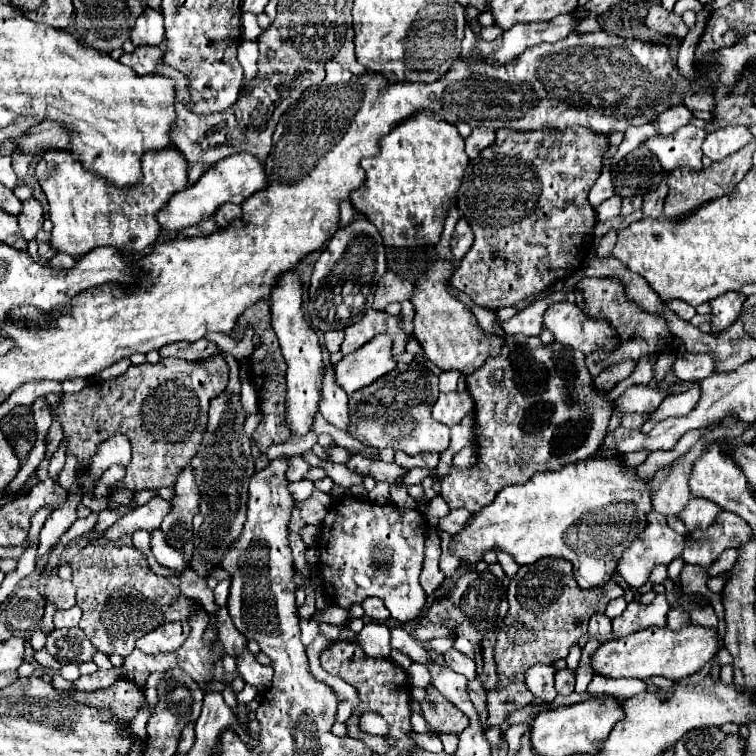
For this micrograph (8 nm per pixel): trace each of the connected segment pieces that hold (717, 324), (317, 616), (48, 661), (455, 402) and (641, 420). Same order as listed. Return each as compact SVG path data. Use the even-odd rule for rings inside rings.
M724 293L724 295L710 301L712 333L718 335L718 333L726 331L738 319L738 313L742 311L742 301L744 299L746 297L742 293Z
M331 605L324 612L316 612L312 618L318 623L325 622L333 625L341 625L348 618L348 609L343 609L337 605Z
M42 649L42 651L36 651L34 653L34 659L42 665L42 667L48 667L48 669L54 669L54 671L58 671L62 665L52 657L52 655L48 655L48 651L46 649Z
M468 391L464 393L440 393L436 405L432 407L432 417L448 427L458 425L462 421L462 417L466 415L466 411L472 411L474 401L470 397Z
M632 413L632 415L622 417L622 423L620 423L620 425L622 425L624 429L638 429L638 431L640 431L642 425L644 425L648 419L650 419L650 413L642 413L642 415L640 415L640 413Z

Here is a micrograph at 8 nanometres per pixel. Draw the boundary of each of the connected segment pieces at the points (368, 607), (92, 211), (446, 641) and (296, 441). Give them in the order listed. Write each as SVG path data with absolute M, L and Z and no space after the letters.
M368 597L368 599L362 603L362 607L364 607L366 617L370 617L372 621L388 621L388 619L390 619L388 609L384 607L384 603L382 603L378 597Z
M166 147L162 151L148 151L142 155L142 181L120 189L106 177L72 159L68 149L46 149L36 163L36 177L48 197L50 219L54 223L50 239L52 249L66 251L74 257L82 257L102 245L116 247L122 253L140 253L150 247L160 233L156 221L158 209L186 187L186 169L188 163L178 149Z
M438 637L438 639L432 639L430 641L430 647L434 651L438 651L440 655L444 655L446 651L450 651L454 647L454 639L452 637Z
M311 431L302 437L290 437L286 443L271 445L266 451L266 456L269 460L281 457L293 457L311 449L317 442L318 436Z

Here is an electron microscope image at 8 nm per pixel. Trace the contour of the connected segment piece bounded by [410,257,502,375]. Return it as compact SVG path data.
M430 259L428 267L418 279L414 281L414 293L412 293L412 305L414 305L414 339L422 345L424 355L442 367L442 371L456 369L464 375L470 375L490 353L498 353L502 349L502 337L486 337L480 329L474 313L458 301L448 291L448 281L454 273L454 265L448 259Z

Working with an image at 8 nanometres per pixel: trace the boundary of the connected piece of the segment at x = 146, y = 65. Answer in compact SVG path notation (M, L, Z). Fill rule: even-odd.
M136 47L132 53L124 53L120 57L120 63L132 67L138 75L156 73L156 65L162 57L160 47Z

